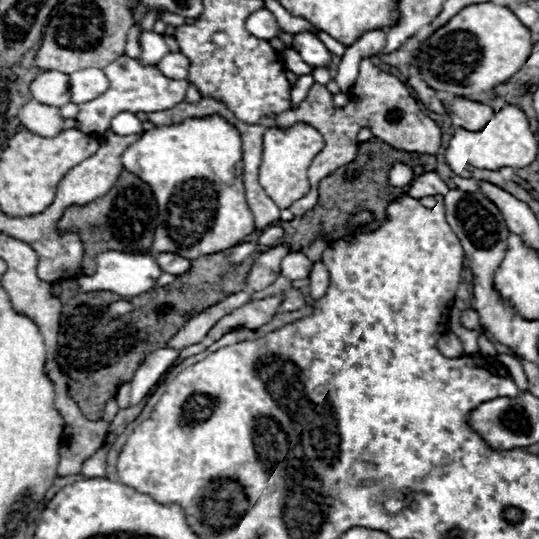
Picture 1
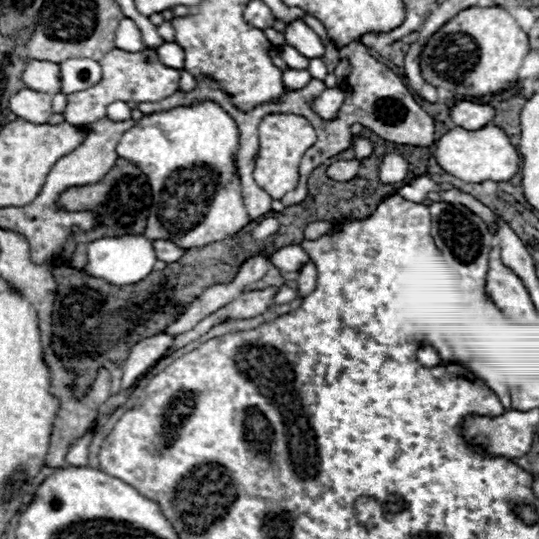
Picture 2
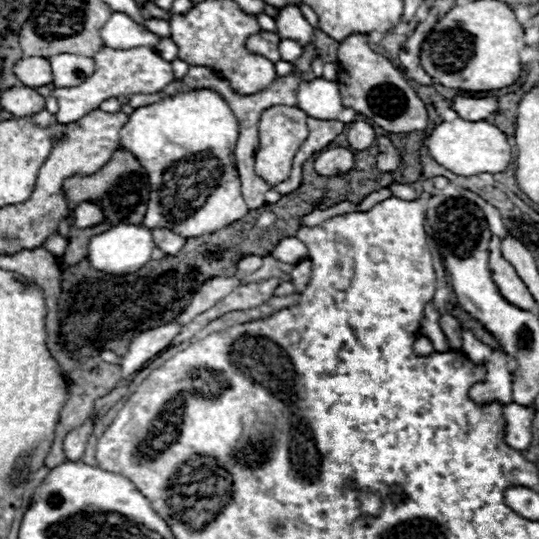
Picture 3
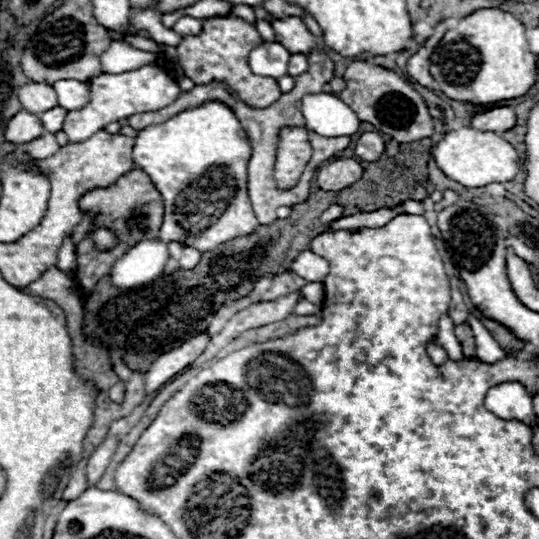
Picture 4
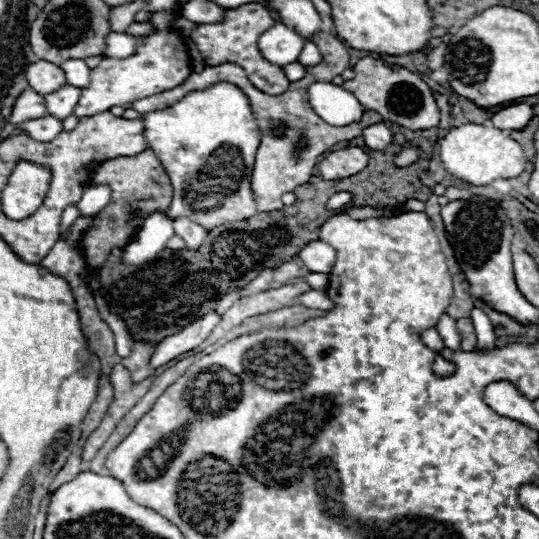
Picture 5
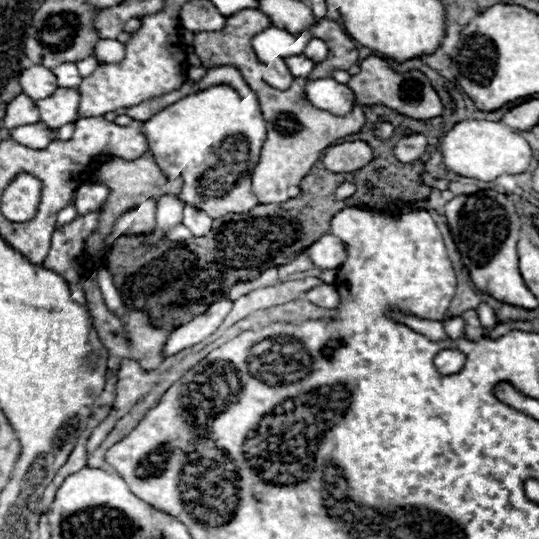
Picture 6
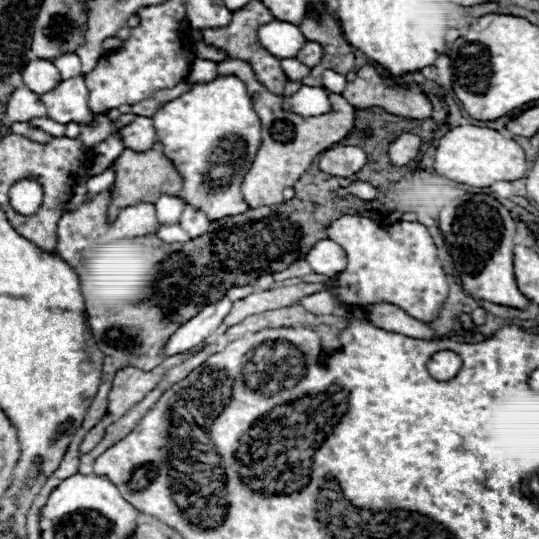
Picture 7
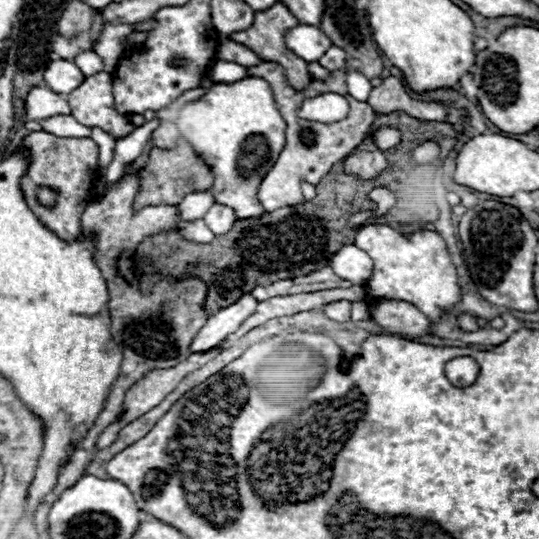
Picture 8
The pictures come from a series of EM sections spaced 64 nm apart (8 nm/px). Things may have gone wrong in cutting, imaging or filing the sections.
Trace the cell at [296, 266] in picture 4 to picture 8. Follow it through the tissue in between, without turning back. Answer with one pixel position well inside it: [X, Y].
[353, 264]

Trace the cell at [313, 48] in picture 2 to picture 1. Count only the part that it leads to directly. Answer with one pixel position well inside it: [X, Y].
[311, 50]

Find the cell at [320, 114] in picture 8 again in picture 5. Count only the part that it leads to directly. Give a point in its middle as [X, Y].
[331, 102]

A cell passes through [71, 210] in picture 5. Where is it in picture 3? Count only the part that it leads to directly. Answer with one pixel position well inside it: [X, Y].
[56, 245]

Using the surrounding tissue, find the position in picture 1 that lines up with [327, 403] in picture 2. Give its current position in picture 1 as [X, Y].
[349, 394]

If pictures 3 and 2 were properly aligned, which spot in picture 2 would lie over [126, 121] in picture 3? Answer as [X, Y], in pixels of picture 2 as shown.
[131, 126]

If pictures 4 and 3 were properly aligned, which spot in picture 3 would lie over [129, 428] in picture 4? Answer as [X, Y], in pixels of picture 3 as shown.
[109, 404]

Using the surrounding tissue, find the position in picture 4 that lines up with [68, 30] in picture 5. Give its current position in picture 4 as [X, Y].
[57, 49]

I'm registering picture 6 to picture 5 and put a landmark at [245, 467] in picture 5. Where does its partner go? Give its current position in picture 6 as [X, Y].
[250, 462]

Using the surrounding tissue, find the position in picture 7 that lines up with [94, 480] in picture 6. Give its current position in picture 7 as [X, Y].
[89, 485]

